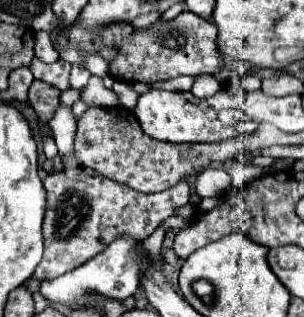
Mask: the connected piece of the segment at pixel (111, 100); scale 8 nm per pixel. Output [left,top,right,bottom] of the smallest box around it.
[81,76,119,107]

